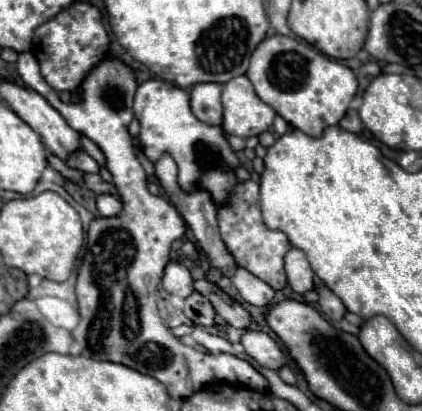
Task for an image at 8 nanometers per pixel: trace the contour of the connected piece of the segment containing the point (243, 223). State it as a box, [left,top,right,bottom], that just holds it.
[217,180,291,290]

